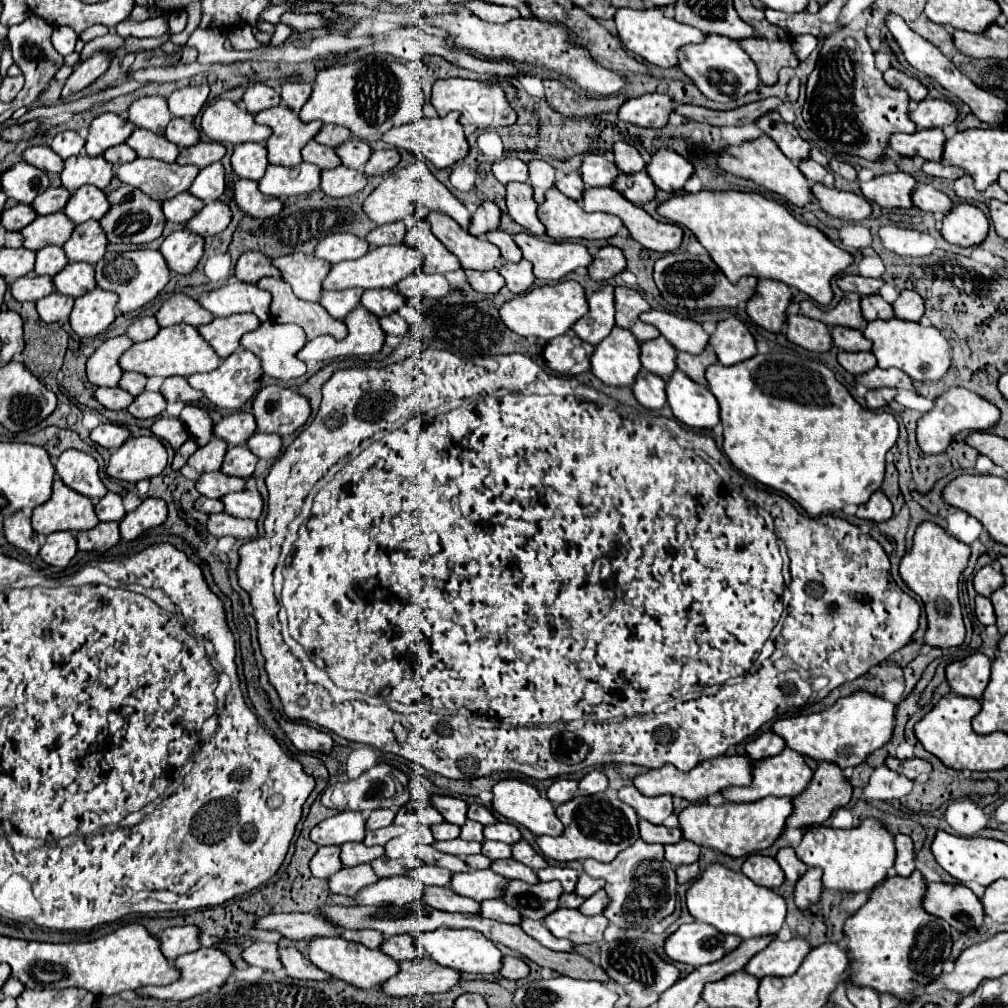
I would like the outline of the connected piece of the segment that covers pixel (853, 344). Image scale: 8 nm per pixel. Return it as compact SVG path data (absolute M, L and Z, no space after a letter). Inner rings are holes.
M833 327L833 343L843 351L871 351L871 341L863 337L859 329L847 329L847 327Z

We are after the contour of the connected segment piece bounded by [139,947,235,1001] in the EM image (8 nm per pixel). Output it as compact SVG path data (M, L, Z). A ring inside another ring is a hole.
M201 947L201 949L193 951L193 953L185 953L183 957L177 957L175 959L175 967L181 969L179 981L169 983L165 987L143 987L143 989L139 989L139 993L149 995L149 997L157 997L157 999L183 1001L183 999L191 999L191 997L203 995L209 989L223 985L235 973L235 965L227 957L227 953L223 953L221 949L215 949L215 947Z

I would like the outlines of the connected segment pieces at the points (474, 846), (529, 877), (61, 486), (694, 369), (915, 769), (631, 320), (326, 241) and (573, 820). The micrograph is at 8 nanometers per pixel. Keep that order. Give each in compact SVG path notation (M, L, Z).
M461 837L449 839L449 841L435 841L433 847L441 853L451 853L451 855L457 855L457 857L467 857L467 855L473 855L473 853L481 851L481 843L463 841Z
M513 857L509 859L495 859L491 863L491 869L499 875L503 875L505 879L521 879L525 883L537 883L537 875L533 873L533 869L529 869L527 865L515 861Z
M59 477L53 481L53 493L49 501L33 509L31 521L33 529L41 535L53 531L93 529L95 523L99 523L91 499L67 487Z
M707 347L703 353L699 355L691 355L691 353L679 353L677 355L677 367L687 375L691 377L695 383L699 385L707 385L707 379L705 379L705 369L709 365L717 363L717 355L711 347Z
M887 757L885 765L893 771L897 771L897 773L909 777L909 779L915 779L917 775L931 771L931 763L923 761L923 759L917 759L917 757L915 759L905 759L905 761L901 761L897 757Z
M615 287L615 309L615 325L631 331L637 337L637 341L643 343L661 335L657 327L639 321L639 313L651 309L649 303L639 295L639 291L629 287Z
M335 233L331 237L323 237L315 247L315 257L325 259L329 263L339 263L347 259L359 259L369 251L369 243L351 233Z
M605 793L595 797L577 795L575 799L557 807L557 817L565 825L559 837L537 837L541 853L555 861L575 861L575 859L597 859L609 863L619 851L631 847L639 839L637 813L619 799L609 799Z

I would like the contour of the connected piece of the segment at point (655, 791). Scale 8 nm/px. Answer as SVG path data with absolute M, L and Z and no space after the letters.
M723 755L717 759L709 759L699 763L695 769L691 771L679 771L675 765L663 765L661 769L653 769L647 771L643 775L637 775L633 785L647 797L657 797L657 795L673 795L673 797L681 797L687 799L691 803L697 801L705 801L709 795L715 793L723 793L725 789L737 785L737 787L747 787L751 785L751 769L755 767L755 761L749 755Z

